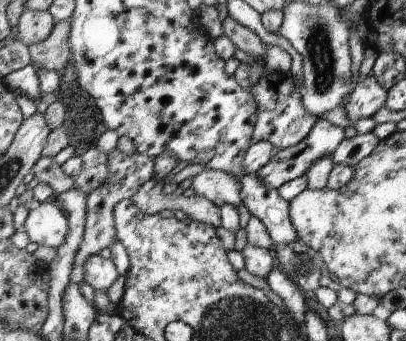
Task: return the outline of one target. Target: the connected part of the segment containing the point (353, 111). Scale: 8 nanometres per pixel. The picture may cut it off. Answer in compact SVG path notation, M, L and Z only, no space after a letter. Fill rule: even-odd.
M373 75L359 82L345 105L347 119L353 125L359 119L373 117L386 105L389 91Z

